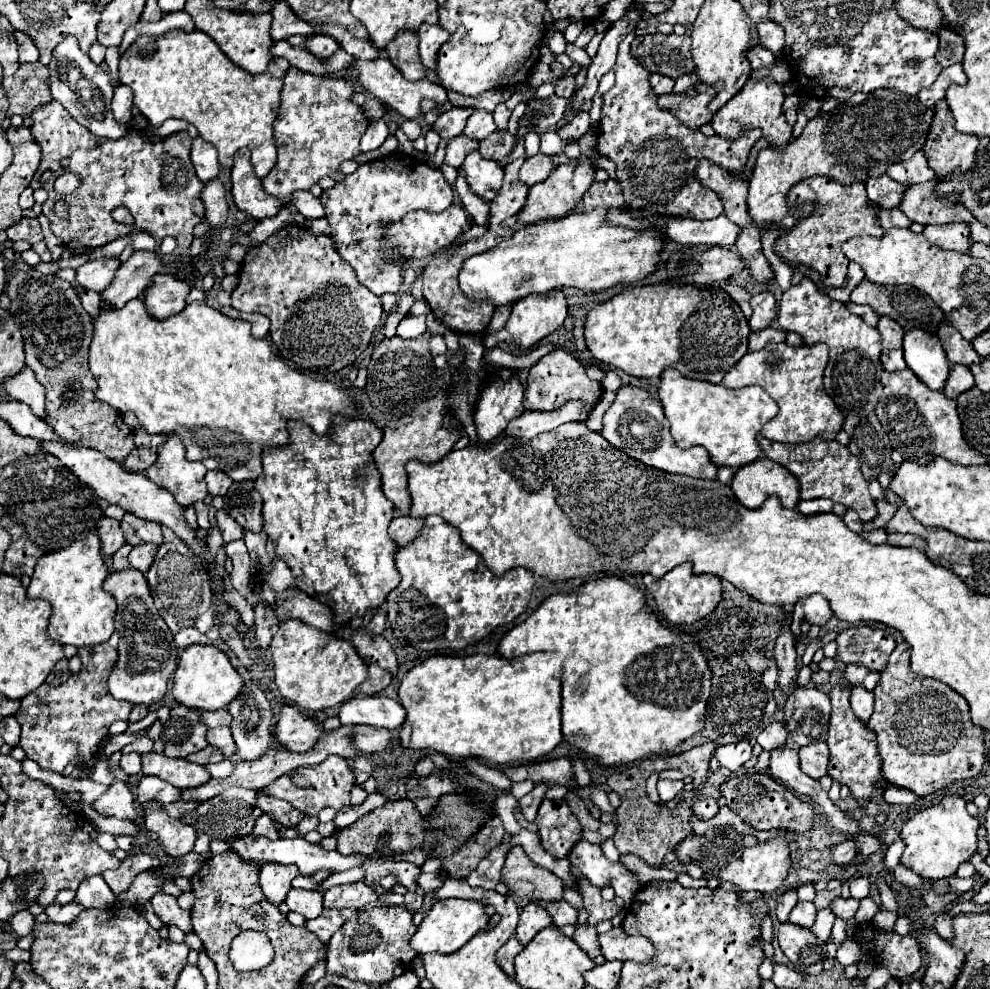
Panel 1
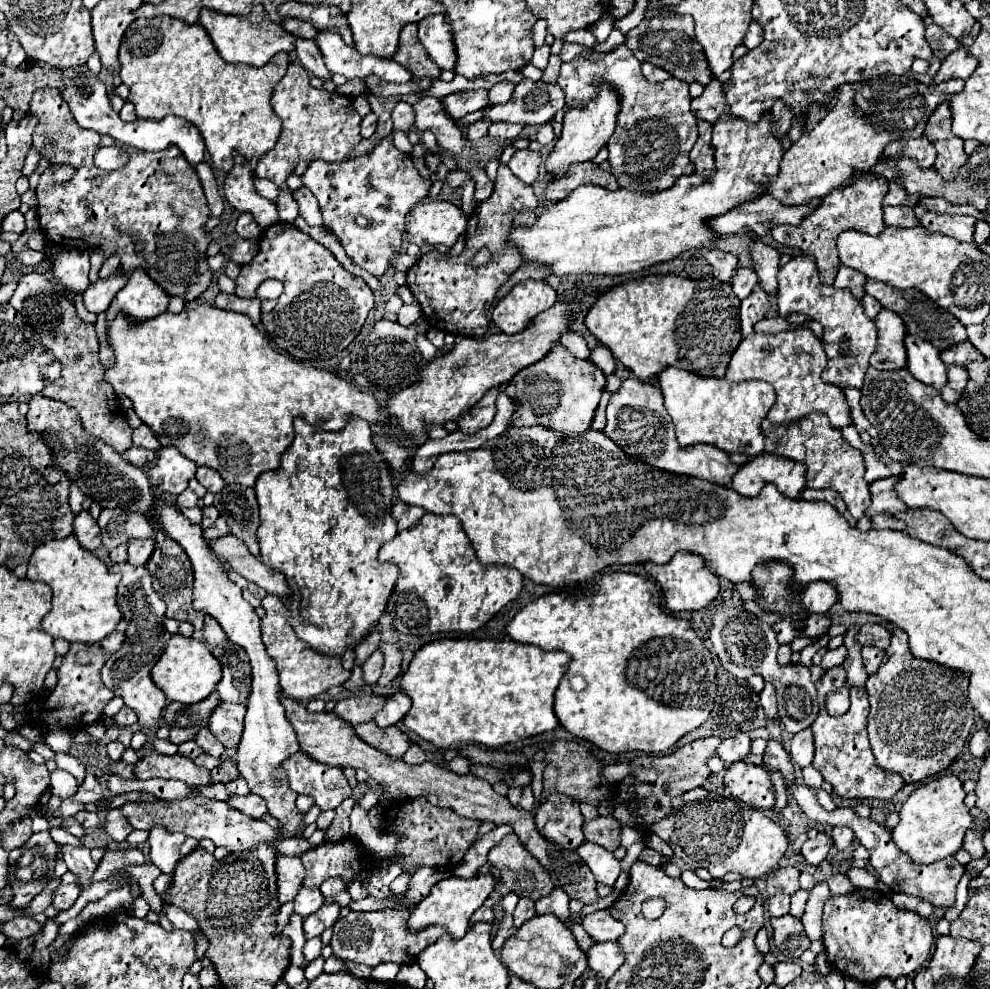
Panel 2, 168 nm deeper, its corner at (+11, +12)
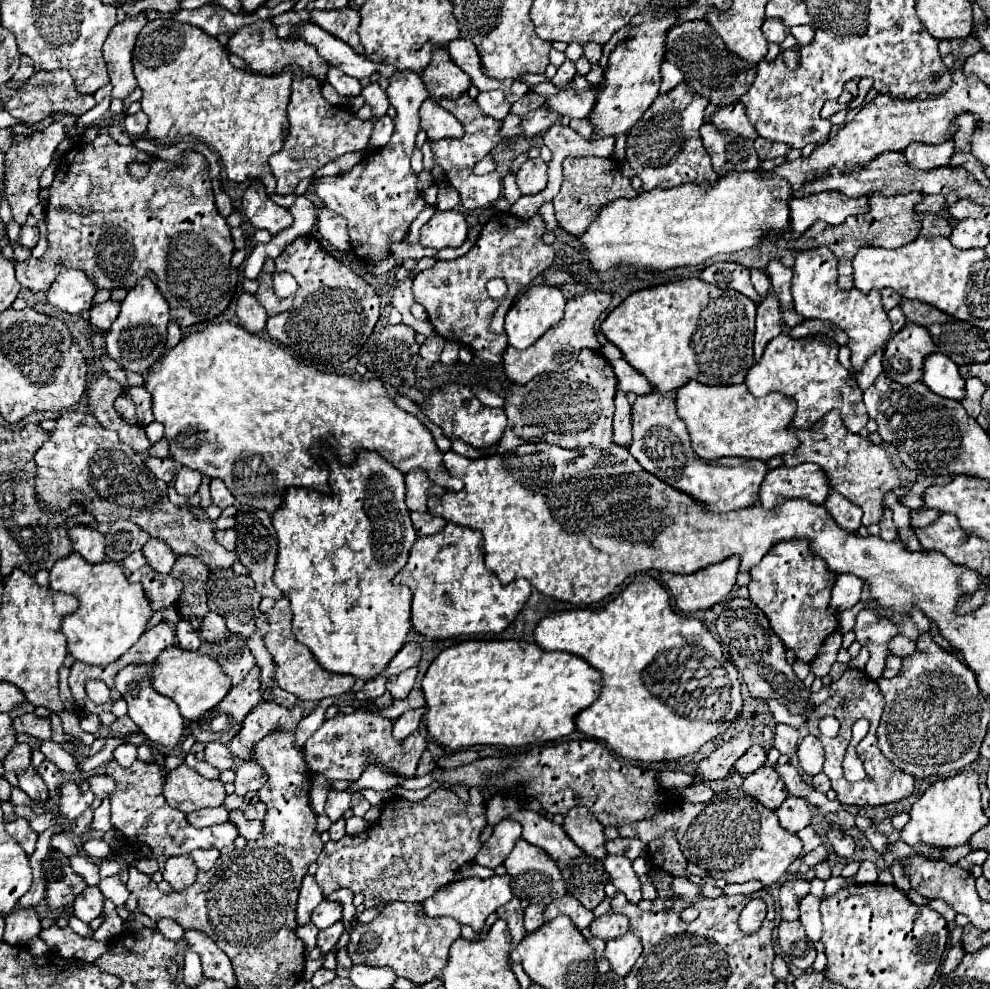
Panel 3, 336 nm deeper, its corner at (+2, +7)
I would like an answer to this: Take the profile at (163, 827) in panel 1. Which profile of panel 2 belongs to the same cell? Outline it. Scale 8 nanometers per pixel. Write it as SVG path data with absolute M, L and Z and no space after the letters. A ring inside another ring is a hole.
M155 826L149 832L149 856L151 862L163 872L163 874L173 874L181 854L179 848L185 840L185 834L181 832L169 832L163 826Z

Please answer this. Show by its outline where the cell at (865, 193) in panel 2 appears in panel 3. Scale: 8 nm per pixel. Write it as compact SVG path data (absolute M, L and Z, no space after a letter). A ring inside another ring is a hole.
M870 193L868 195L868 211L860 217L848 217L842 225L828 225L828 223L814 223L800 239L804 247L802 249L816 249L816 247L828 247L840 261L840 271L838 271L838 287L840 289L852 289L852 257L856 255L858 247L864 245L880 245L884 249L896 249L918 237L918 221L914 219L914 203L922 199L922 193L906 193L906 195L894 195L894 197L884 197L880 193Z

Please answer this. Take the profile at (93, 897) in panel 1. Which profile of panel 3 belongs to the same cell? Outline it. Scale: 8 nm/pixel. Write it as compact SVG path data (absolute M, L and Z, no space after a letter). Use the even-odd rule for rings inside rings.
M58 833L58 835L54 835L52 837L52 845L54 845L54 849L58 849L58 851L62 851L66 857L74 857L74 855L82 855L82 849L80 849L80 845L72 839L72 835L70 833Z

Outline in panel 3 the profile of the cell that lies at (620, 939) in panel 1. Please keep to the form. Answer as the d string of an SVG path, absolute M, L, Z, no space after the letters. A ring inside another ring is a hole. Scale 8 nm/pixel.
M606 913L602 917L596 917L590 925L590 933L598 939L604 939L604 941L610 941L610 939L616 939L620 935L626 935L630 929L630 923L624 915L618 915L618 913Z

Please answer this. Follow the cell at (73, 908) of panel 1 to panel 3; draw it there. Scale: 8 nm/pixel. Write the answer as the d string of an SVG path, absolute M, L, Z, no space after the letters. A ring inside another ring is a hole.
M86 887L82 895L74 899L74 915L84 923L90 923L92 919L102 915L102 901L104 895L100 893L98 887Z

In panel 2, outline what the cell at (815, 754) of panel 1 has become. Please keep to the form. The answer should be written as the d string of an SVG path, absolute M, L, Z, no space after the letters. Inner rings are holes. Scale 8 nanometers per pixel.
M809 728L793 736L789 746L789 756L791 756L791 762L799 768L805 768L813 762L813 734Z

